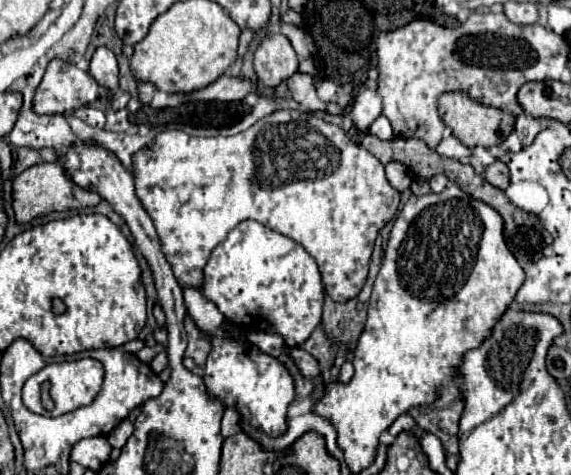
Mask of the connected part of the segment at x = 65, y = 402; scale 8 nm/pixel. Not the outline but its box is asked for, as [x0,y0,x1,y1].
[22,359,104,417]

